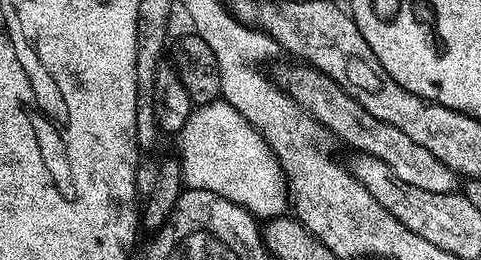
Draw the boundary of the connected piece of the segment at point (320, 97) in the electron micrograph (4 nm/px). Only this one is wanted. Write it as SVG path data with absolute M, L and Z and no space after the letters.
M299 65L295 76L291 79L289 89L303 108L318 123L326 127L340 144L348 143L349 146L356 147L356 152L385 161L385 165L389 165L389 169L393 169L393 173L397 173L397 177L401 177L405 185L425 189L425 193L450 195L456 190L457 176L447 168L445 161L437 161L437 157L433 157L429 149L417 145L417 141L401 133L401 129L393 129L393 125L385 125L385 121L377 121L373 113L369 113L356 99L349 97L349 93L345 93L345 89L341 89L337 81L333 81L328 75L322 75L310 66Z

